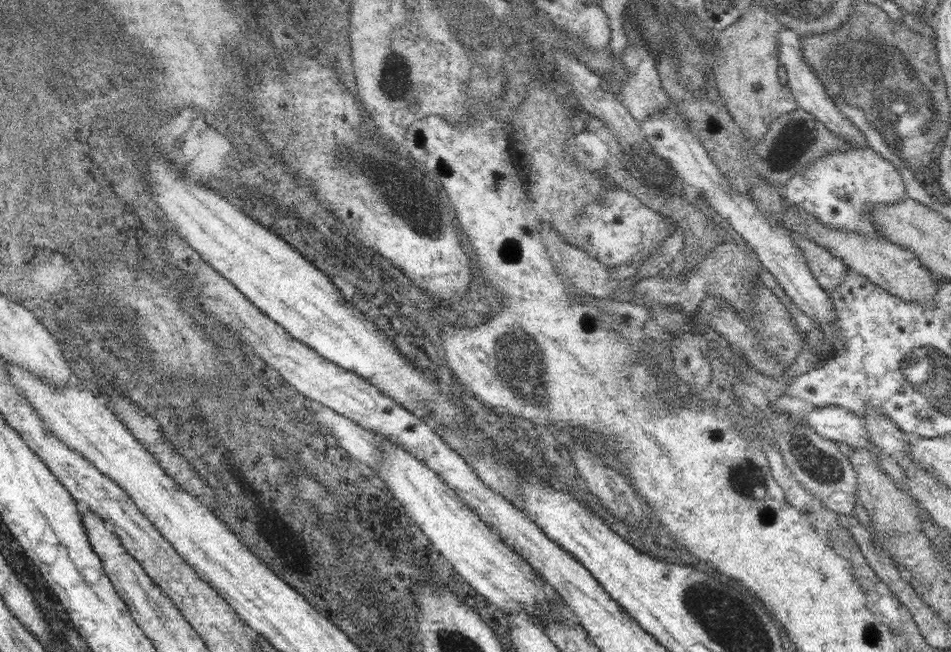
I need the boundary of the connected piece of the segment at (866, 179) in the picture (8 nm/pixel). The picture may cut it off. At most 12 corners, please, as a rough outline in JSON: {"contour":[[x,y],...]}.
{"contour":[[872,148],[814,160],[782,190],[830,228],[876,234],[868,206],[904,198]]}

